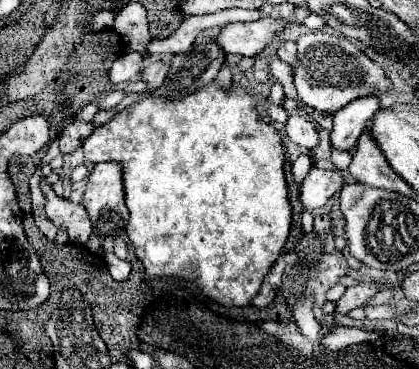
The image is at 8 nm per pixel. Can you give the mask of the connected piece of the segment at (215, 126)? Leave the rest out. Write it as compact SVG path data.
M155 62L149 64L142 73L142 80L148 84L146 96L143 100L133 103L131 107L119 111L109 123L99 125L93 129L93 133L83 141L83 153L85 159L91 163L101 163L101 161L117 161L123 165L123 177L125 177L125 201L127 209L131 213L129 225L127 225L127 237L131 243L131 249L135 257L143 263L145 275L151 277L175 277L175 279L185 279L195 283L201 293L209 299L213 299L219 305L225 307L245 307L251 303L251 299L259 293L263 277L269 273L271 265L281 253L281 247L285 245L289 237L289 219L291 219L291 205L287 199L287 185L283 177L283 161L285 161L285 151L281 143L281 135L267 123L259 119L259 113L255 113L255 99L245 93L241 87L233 87L231 91L219 89L215 83L203 87L199 93L187 95L181 101L167 101L162 97L153 97L151 91L159 88L166 79L171 63Z

